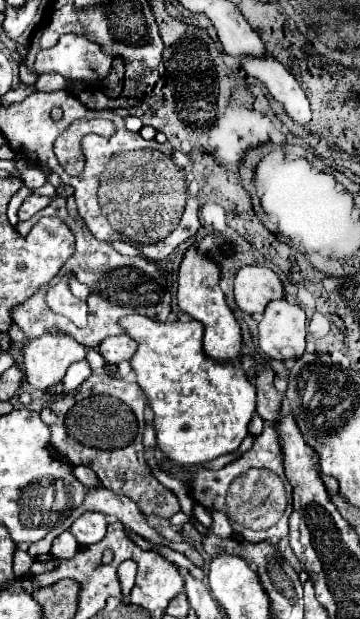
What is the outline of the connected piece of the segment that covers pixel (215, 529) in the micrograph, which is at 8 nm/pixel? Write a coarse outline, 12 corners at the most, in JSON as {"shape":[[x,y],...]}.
{"shape":[[212,513],[212,533],[230,539],[232,527],[224,513]]}

